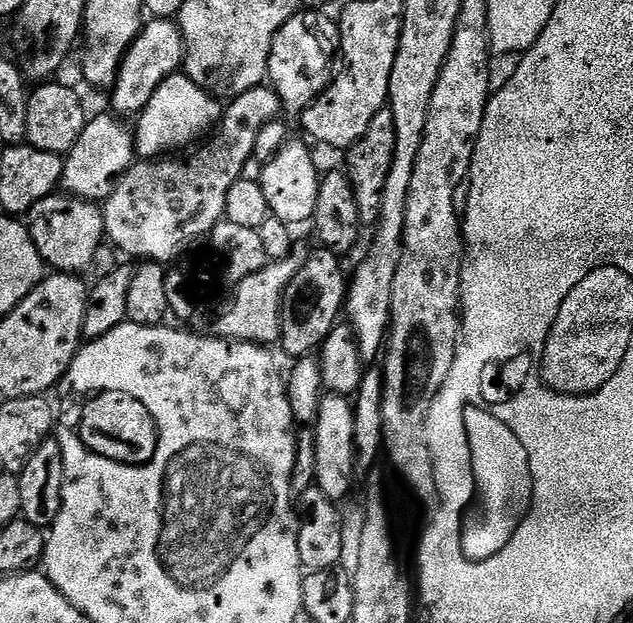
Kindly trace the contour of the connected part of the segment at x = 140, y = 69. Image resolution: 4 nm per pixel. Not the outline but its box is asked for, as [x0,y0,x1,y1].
[108,20,185,115]

